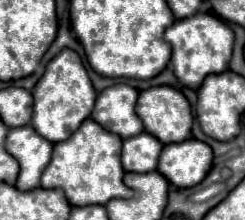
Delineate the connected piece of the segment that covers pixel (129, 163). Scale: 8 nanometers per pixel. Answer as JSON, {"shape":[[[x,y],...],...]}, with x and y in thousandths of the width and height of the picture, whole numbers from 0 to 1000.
{"shape":[[[571,605],[555,623],[506,632],[506,659],[498,659],[506,777],[604,786],[637,768],[653,677],[661,677],[661,650],[637,641],[637,623],[620,623],[612,605]]]}

